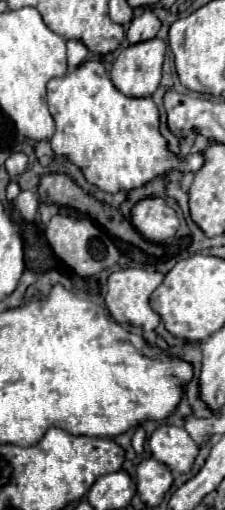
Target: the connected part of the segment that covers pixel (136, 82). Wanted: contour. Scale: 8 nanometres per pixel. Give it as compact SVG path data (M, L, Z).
M160 38L124 48L110 72L114 86L126 96L152 96L162 80L164 54L166 44Z

